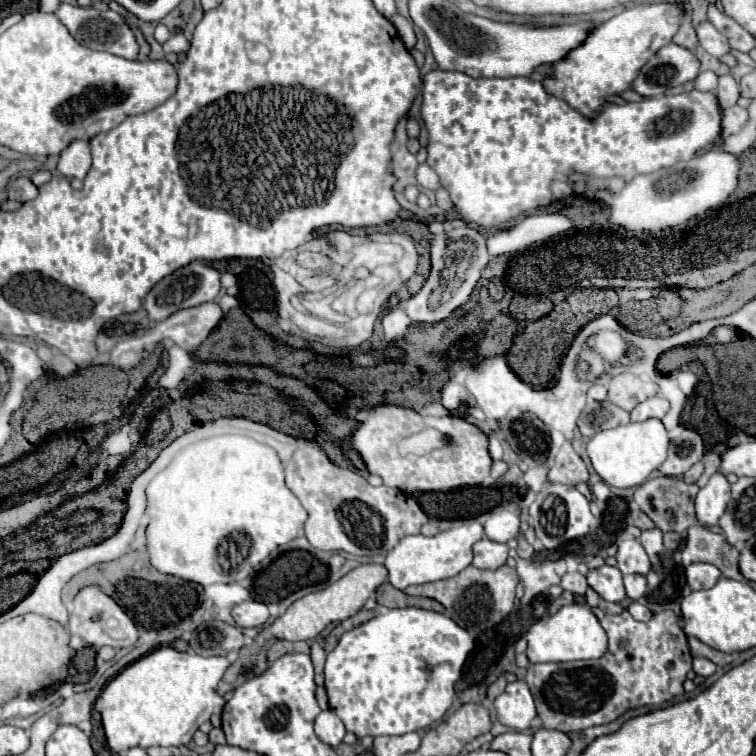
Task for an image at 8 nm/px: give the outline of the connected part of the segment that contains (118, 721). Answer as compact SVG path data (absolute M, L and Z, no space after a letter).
M157 647L127 665L95 701L111 751L123 753L131 747L187 745L197 731L199 717L205 715L205 719L209 719L213 713L221 713L225 699L215 691L229 665L231 661L227 657L201 657L181 653L173 647Z

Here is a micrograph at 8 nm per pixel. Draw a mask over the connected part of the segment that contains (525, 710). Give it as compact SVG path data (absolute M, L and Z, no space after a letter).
M525 681L509 683L507 689L495 699L495 709L497 719L515 731L529 729L533 717L537 715L533 695Z

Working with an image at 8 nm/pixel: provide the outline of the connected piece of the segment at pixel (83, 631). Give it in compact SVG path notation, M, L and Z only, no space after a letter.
M89 585L83 587L75 601L73 601L73 613L69 617L69 633L79 635L83 641L87 641L93 649L99 649L103 645L121 649L121 647L133 647L137 641L137 627L129 619L129 615L117 605L113 597L103 593L101 587Z

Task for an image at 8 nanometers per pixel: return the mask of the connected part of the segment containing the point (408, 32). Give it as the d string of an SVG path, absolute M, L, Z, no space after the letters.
M397 13L397 15L393 15L393 17L391 17L391 23L397 27L399 37L403 39L405 47L407 47L407 49L415 47L415 33L413 33L413 25L411 25L411 21L409 21L409 19L405 19L405 17L401 17L401 15Z

